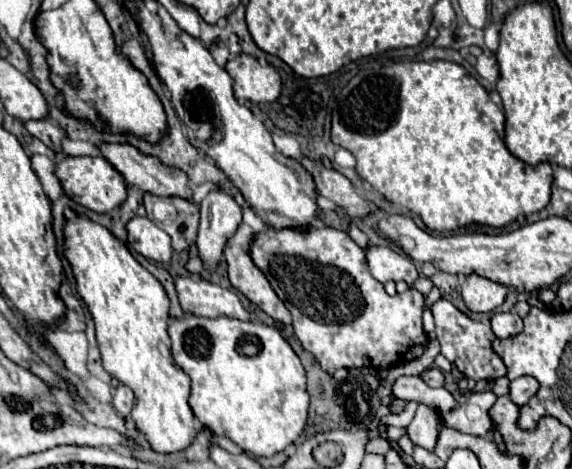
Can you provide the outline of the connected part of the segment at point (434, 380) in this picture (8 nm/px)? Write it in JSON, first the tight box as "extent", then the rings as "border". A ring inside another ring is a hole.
{"extent":[420,369,444,387],"border":[[[428,369],[420,375],[424,379],[424,383],[428,383],[428,387],[442,387],[444,385],[444,373],[440,369]]]}

